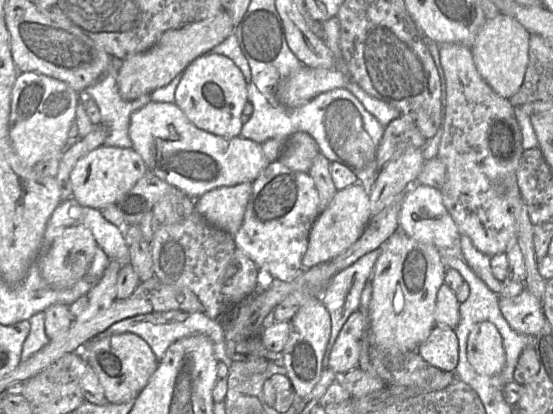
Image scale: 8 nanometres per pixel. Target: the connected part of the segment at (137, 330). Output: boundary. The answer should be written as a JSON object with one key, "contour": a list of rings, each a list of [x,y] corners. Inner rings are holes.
{"contour":[[[181,310],[158,311],[120,320],[98,334],[94,339],[131,332],[144,339],[153,350],[158,361],[161,361],[168,347],[174,342],[184,337],[203,334],[208,336],[213,342],[218,360],[223,361],[229,366],[232,360],[224,354],[224,324],[226,321],[219,317],[217,319],[211,319],[203,312],[190,313]]]}

